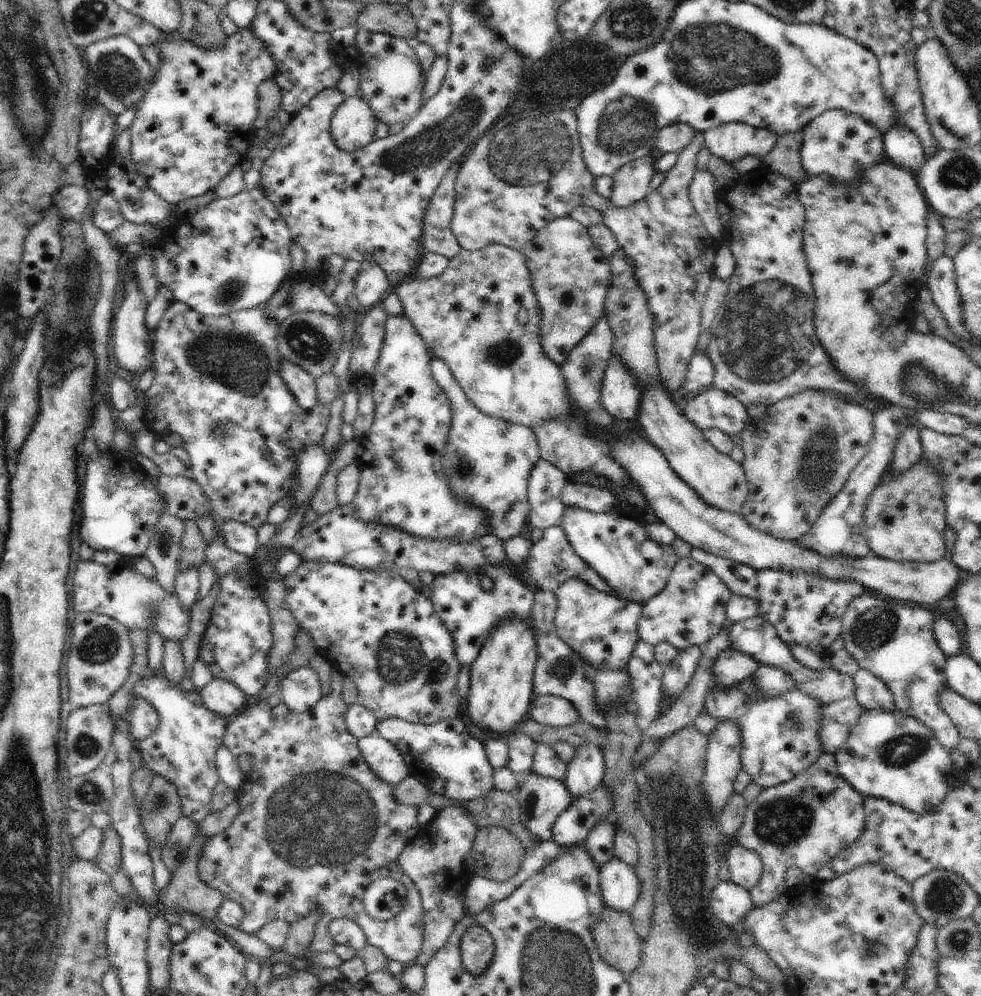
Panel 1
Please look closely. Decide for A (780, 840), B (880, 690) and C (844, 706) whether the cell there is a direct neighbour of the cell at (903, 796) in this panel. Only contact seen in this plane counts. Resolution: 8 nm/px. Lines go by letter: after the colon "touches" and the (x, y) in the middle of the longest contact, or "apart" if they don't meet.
A: touches (851, 786)
B: touches (881, 709)
C: touches (849, 732)

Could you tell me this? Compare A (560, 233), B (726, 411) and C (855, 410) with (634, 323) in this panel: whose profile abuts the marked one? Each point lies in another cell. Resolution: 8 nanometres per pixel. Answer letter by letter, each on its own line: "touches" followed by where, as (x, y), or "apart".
A: touches (607, 286)
B: touches (692, 421)
C: touches (747, 487)

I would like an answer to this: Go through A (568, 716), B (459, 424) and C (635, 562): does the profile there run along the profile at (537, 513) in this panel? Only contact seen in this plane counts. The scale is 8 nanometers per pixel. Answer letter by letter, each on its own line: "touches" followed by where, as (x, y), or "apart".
A: apart
B: touches (526, 489)
C: touches (561, 515)

